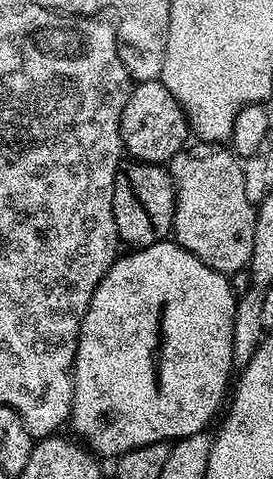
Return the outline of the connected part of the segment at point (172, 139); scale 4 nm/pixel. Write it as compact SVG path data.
M159 79L142 81L129 92L126 99L126 107L120 116L120 137L124 140L125 154L131 160L164 165L174 154L185 148L189 140L187 137L190 137L188 118L178 99L166 91Z

